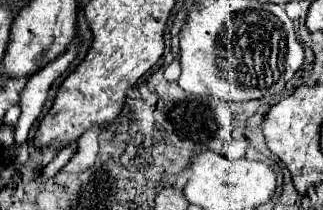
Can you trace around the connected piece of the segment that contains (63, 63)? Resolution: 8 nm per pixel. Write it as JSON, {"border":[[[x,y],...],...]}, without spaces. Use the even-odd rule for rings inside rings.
{"border":[[[78,35],[66,47],[66,51],[62,55],[58,55],[52,63],[48,63],[44,69],[40,69],[36,75],[32,75],[32,79],[28,81],[28,87],[24,87],[24,91],[20,93],[22,115],[20,115],[18,123],[16,123],[16,151],[18,151],[18,145],[28,137],[28,131],[30,131],[32,123],[40,115],[52,81],[56,77],[60,77],[70,67],[70,63],[76,59],[76,55],[80,51],[80,45],[82,45],[82,37]]]}

